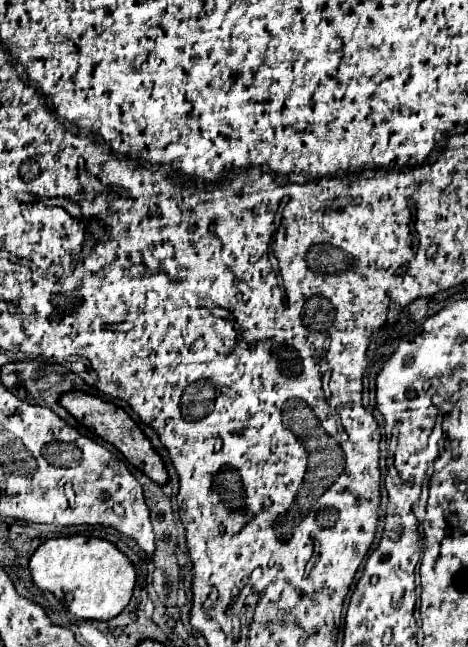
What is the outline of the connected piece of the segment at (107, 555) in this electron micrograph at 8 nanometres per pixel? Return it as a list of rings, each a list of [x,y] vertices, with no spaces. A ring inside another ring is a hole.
[[[86,535],[58,537],[44,541],[28,563],[32,583],[50,591],[66,611],[78,619],[108,621],[116,617],[130,601],[136,585],[136,573],[126,555],[122,555],[110,541]]]

